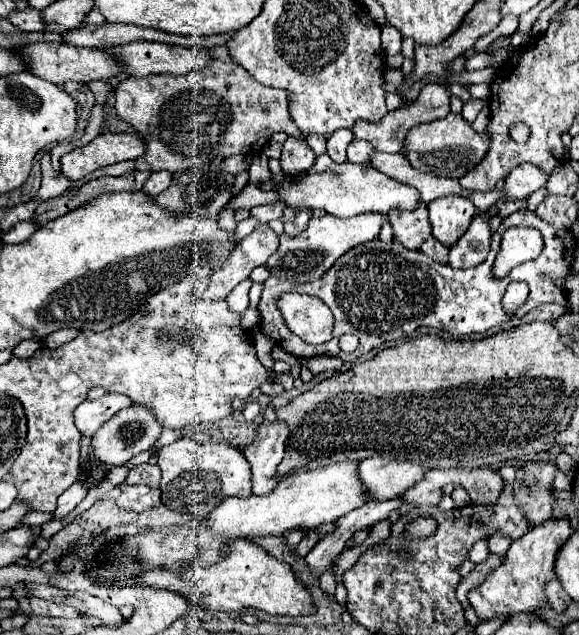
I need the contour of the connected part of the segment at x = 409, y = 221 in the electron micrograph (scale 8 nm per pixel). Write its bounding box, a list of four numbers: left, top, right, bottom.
[389,204,431,250]

